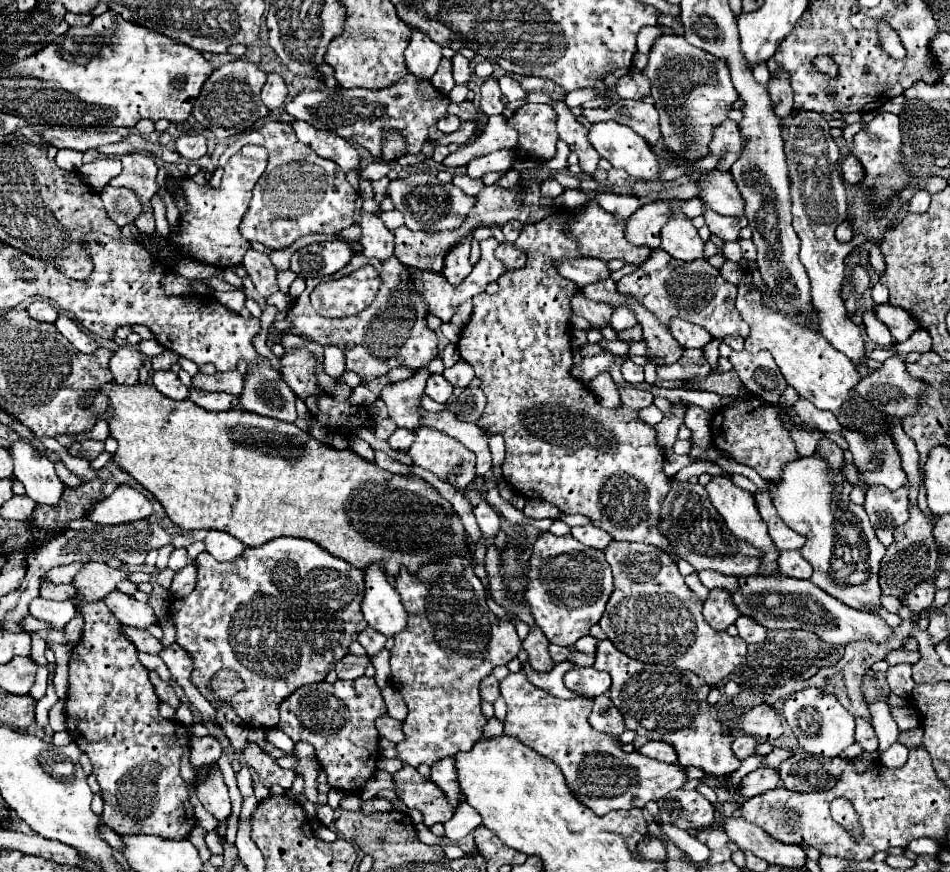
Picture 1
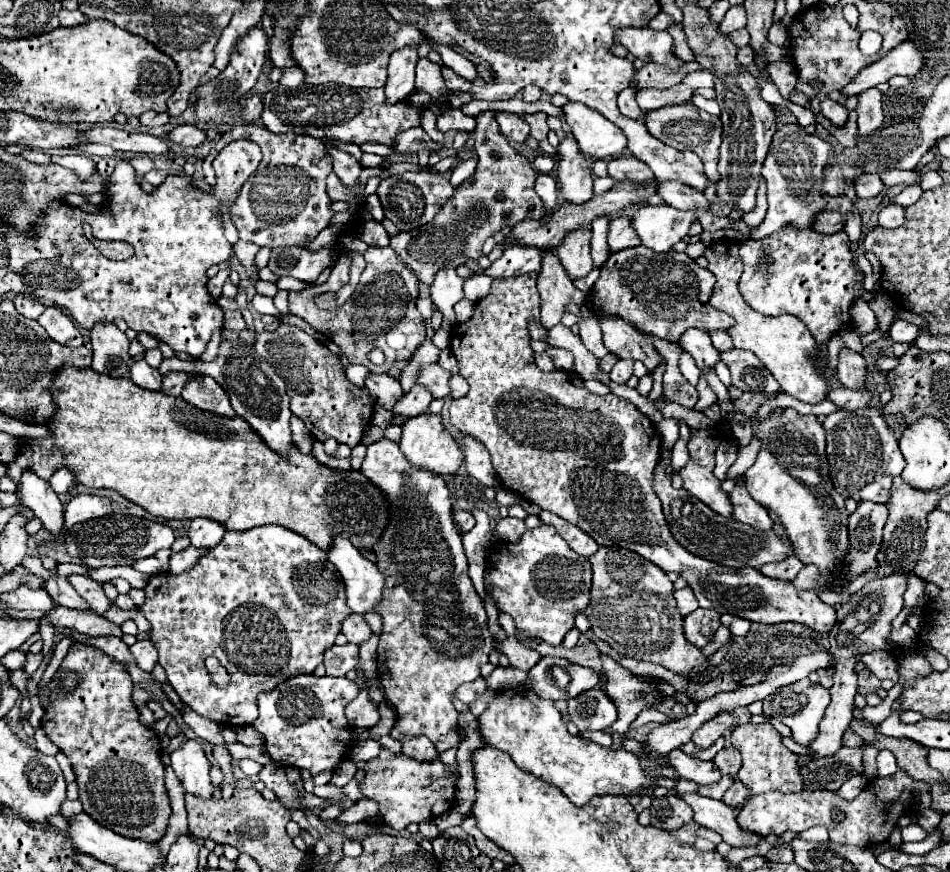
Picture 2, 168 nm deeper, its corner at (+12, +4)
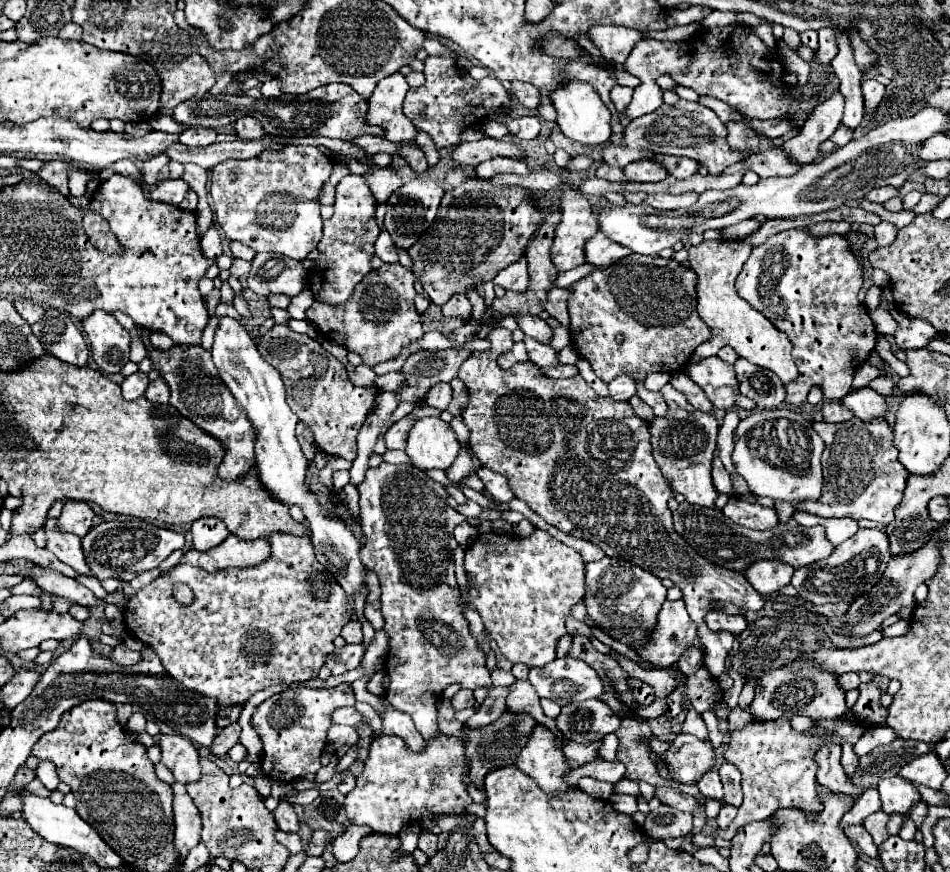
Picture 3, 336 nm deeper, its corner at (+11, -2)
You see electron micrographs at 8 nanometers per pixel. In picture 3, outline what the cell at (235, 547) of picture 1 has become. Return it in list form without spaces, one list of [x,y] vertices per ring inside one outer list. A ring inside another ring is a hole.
[[[212,517],[194,521],[190,531],[192,531],[192,539],[194,539],[194,549],[198,549],[198,551],[208,551],[230,535],[228,527],[220,519],[212,519]]]

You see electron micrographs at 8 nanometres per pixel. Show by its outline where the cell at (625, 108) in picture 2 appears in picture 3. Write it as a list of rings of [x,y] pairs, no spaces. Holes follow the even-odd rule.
[[[618,85],[618,87],[614,87],[614,89],[610,91],[610,99],[612,99],[612,103],[616,105],[616,109],[618,109],[620,113],[624,113],[624,111],[628,109],[630,101],[632,101],[632,89]]]

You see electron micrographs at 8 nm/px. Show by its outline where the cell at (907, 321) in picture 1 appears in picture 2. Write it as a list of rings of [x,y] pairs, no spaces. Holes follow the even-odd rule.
[[[895,321],[889,329],[891,339],[897,343],[913,343],[919,333],[921,333],[921,329],[913,323],[907,323],[907,321]]]

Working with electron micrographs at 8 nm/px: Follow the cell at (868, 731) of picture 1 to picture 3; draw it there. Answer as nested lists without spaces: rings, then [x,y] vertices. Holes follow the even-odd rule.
[[[850,743],[842,745],[842,767],[844,767],[846,775],[852,775],[854,769],[858,767],[858,755],[854,753],[854,747]]]

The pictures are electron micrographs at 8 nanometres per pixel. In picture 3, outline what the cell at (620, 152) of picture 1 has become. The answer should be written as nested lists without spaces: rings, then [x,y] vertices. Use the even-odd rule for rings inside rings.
[[[576,81],[576,85],[566,85],[566,89],[558,89],[558,91],[550,93],[550,99],[558,111],[556,123],[566,137],[584,145],[586,149],[602,147],[610,141],[610,135],[612,135],[610,111],[606,111],[606,105],[598,97],[598,93],[594,93],[594,89],[590,89],[590,85],[582,85],[582,81]]]

